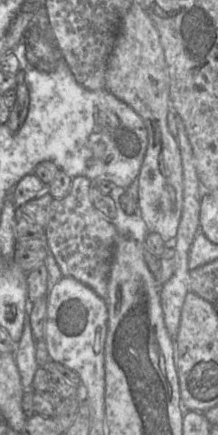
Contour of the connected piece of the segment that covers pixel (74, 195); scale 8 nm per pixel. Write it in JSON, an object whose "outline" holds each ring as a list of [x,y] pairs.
{"outline":[[[85,176],[72,178],[68,194],[62,199],[54,199],[51,204],[52,216],[44,230],[49,251],[54,256],[64,277],[72,277],[93,289],[106,301],[112,261],[115,254],[117,236],[115,225],[105,218],[92,204],[89,197],[91,180]]]}

